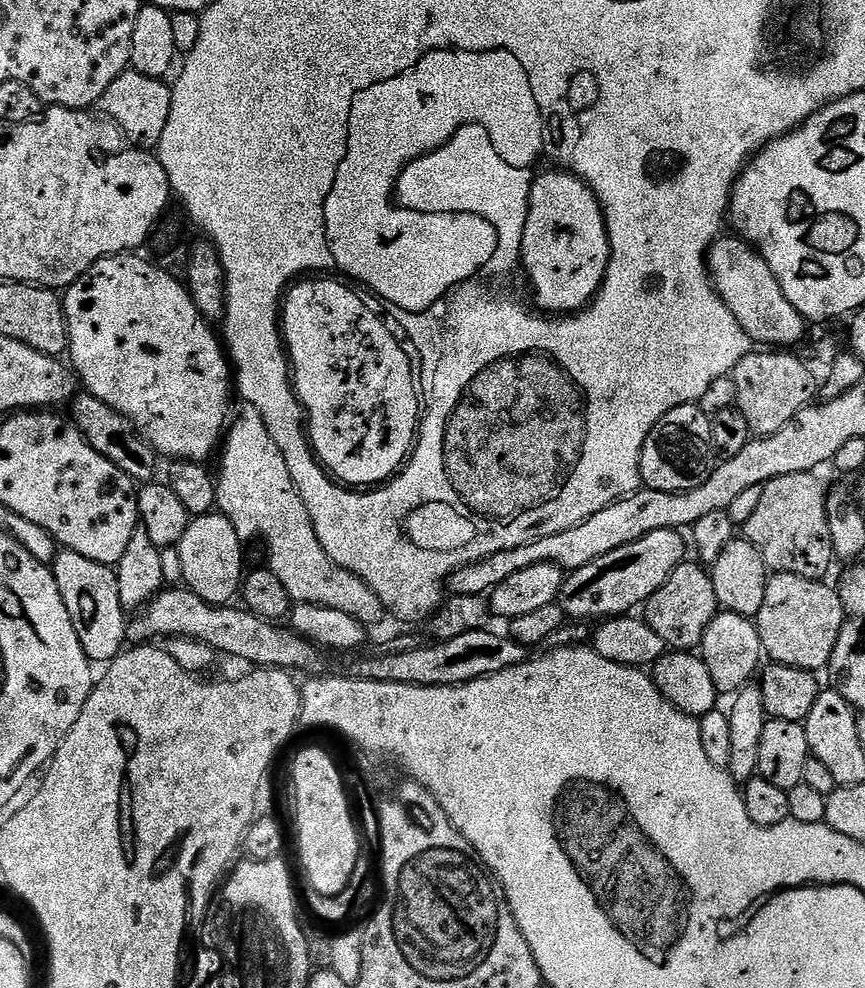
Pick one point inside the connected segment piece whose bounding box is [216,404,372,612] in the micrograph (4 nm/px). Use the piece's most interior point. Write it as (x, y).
(253, 488)

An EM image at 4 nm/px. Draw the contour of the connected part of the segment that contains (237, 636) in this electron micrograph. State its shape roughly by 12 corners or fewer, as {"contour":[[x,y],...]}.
{"contour":[[184,586],[135,609],[132,646],[185,636],[256,668],[329,671],[291,627]]}

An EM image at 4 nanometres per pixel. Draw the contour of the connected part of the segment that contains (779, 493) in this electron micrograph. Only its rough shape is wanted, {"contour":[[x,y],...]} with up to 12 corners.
{"contour":[[816,472],[763,485],[743,539],[769,573],[834,565]]}

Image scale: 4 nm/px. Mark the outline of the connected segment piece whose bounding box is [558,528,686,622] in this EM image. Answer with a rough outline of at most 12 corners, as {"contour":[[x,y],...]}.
{"contour":[[654,530],[568,572],[565,617],[600,622],[647,604],[685,563]]}

